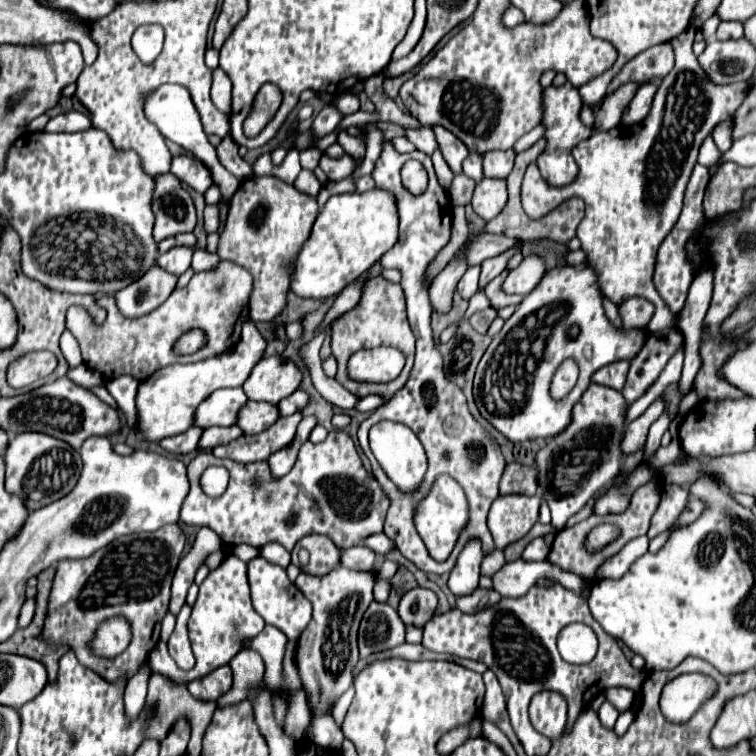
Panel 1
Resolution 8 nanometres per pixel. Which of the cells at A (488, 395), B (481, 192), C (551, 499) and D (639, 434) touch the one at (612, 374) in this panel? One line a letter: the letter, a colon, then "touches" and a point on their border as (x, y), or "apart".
A: touches (606, 365)
B: apart
C: touches (606, 386)
D: apart

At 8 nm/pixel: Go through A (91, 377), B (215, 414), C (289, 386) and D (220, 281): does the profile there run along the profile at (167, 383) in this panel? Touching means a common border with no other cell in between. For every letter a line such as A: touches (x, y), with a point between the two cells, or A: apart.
A: apart
B: touches (209, 395)
C: touches (250, 371)
D: touches (180, 363)

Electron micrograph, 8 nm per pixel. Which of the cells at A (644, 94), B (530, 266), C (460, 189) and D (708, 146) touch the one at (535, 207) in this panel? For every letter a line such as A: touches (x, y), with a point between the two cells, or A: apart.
A: touches (649, 110)
B: apart
C: apart
D: touches (700, 147)

